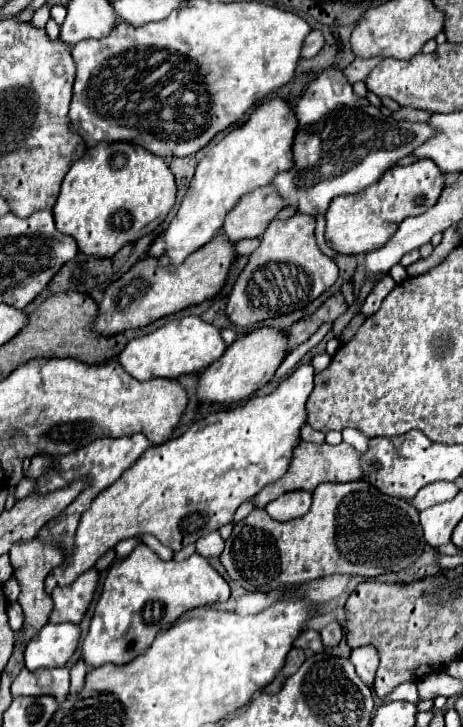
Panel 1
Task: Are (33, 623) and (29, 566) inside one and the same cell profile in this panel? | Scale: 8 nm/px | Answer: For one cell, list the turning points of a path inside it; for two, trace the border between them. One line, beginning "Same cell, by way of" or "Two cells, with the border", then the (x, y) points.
Same cell, by way of (32, 620)

